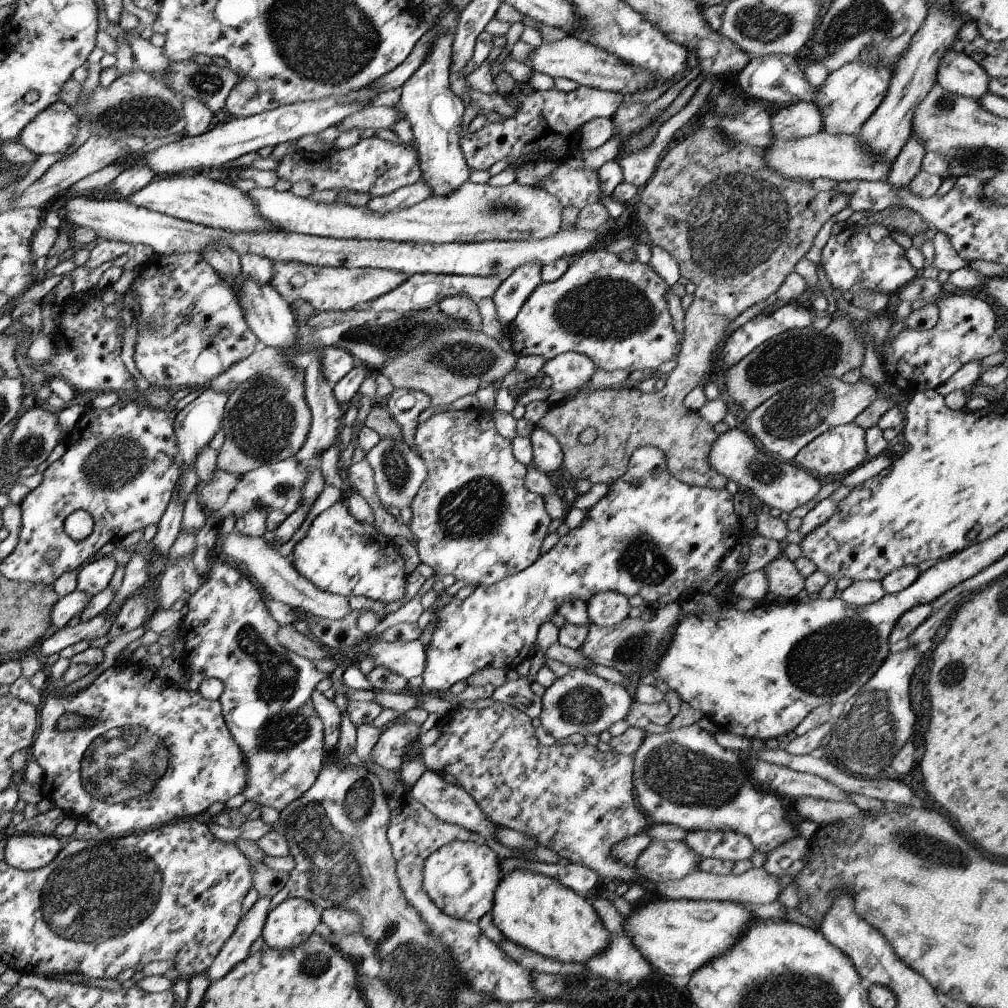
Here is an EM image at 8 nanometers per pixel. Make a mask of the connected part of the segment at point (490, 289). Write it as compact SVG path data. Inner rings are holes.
M413 274L409 276L399 288L387 292L385 296L377 298L375 302L371 302L371 310L379 312L395 312L395 314L407 314L407 312L427 312L427 310L435 310L435 306L445 300L445 298L453 298L453 296L467 296L471 298L475 304L481 298L493 298L495 290L501 286L501 278L499 276L449 276L449 274Z

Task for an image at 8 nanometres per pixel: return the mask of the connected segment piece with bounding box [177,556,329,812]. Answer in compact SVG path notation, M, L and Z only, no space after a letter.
M221 556L211 558L209 568L209 574L201 578L203 584L187 600L187 614L177 624L185 642L185 666L191 672L187 686L189 692L197 692L203 678L221 680L223 692L219 696L219 704L223 720L231 732L231 738L239 746L247 766L247 782L241 794L245 800L257 802L259 806L271 806L281 812L285 806L301 798L311 788L323 768L323 722L313 708L311 694L315 692L317 682L329 678L329 674L317 672L311 660L289 652L277 642L275 632L279 624L267 612L265 596L257 588L257 584L249 582L235 568L227 566Z

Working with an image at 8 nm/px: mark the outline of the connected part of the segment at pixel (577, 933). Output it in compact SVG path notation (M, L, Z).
M521 870L507 874L495 890L491 918L493 918L493 924L497 926L497 930L505 936L505 940L511 940L511 942L535 952L535 954L541 954L543 958L559 960L561 964L583 966L591 958L601 956L611 944L611 932L599 920L591 900L565 888L559 880L547 878L541 874L531 874L531 872L521 872Z

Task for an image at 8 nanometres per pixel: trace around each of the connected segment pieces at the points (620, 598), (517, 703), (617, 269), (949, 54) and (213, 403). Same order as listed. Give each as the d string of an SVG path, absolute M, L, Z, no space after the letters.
M601 592L593 594L593 598L587 600L587 618L589 624L601 626L601 628L613 628L627 620L627 614L631 606L627 604L627 596L617 592Z
M527 678L505 682L503 686L493 690L491 698L495 702L503 702L503 704L515 706L519 712L527 714L531 720L541 716L541 708L543 708L541 698L537 694L533 694L531 682L527 682Z
M603 246L591 248L577 256L569 270L551 284L539 284L521 306L521 312L509 324L507 348L517 356L543 356L545 362L559 354L581 354L589 358L595 368L603 370L647 370L667 360L675 360L681 352L681 340L673 332L673 320L667 304L667 282L647 264L621 262Z
M947 50L937 66L937 84L951 94L979 100L987 94L991 78L969 56L955 50Z
M203 388L201 394L193 402L189 402L183 410L177 412L173 424L175 424L177 450L179 450L179 458L181 458L181 474L195 466L195 458L197 458L199 450L207 448L211 438L223 428L223 410L225 410L227 400L229 400L229 392L217 392L211 388Z

